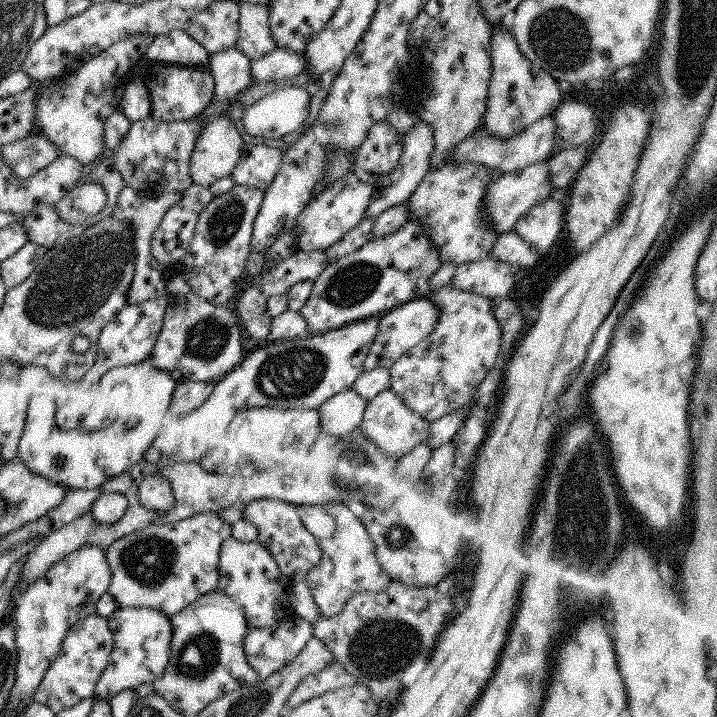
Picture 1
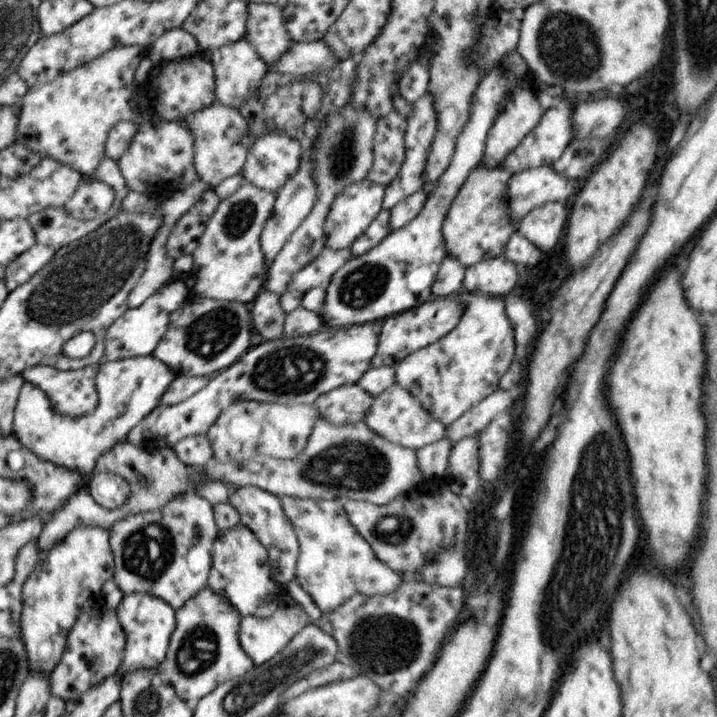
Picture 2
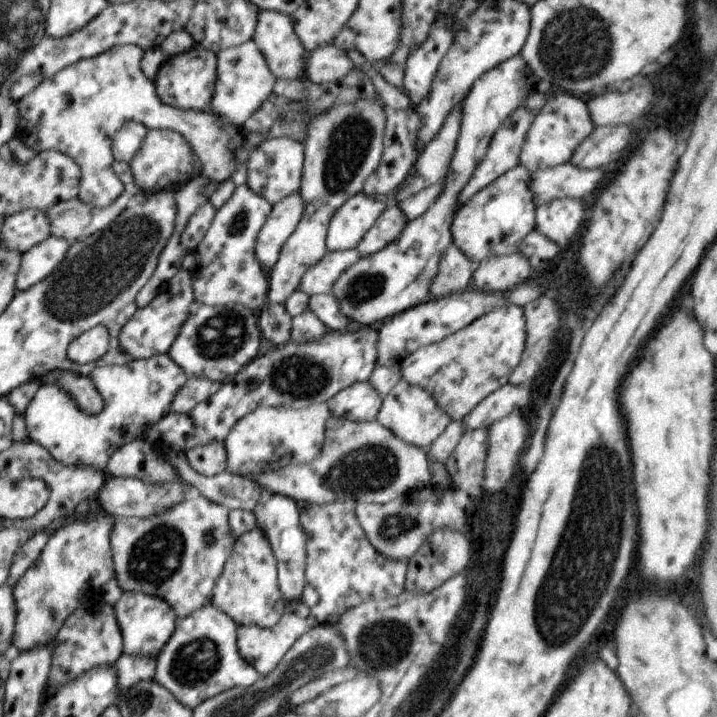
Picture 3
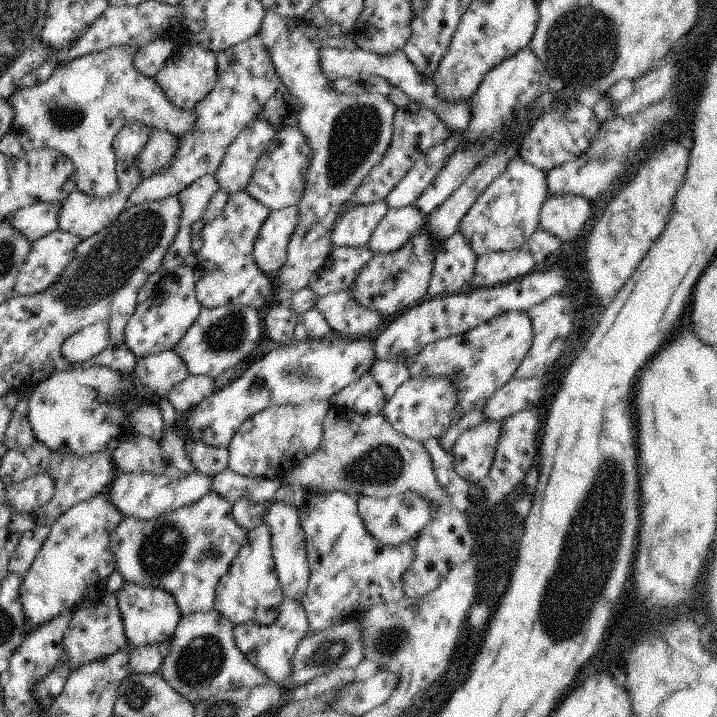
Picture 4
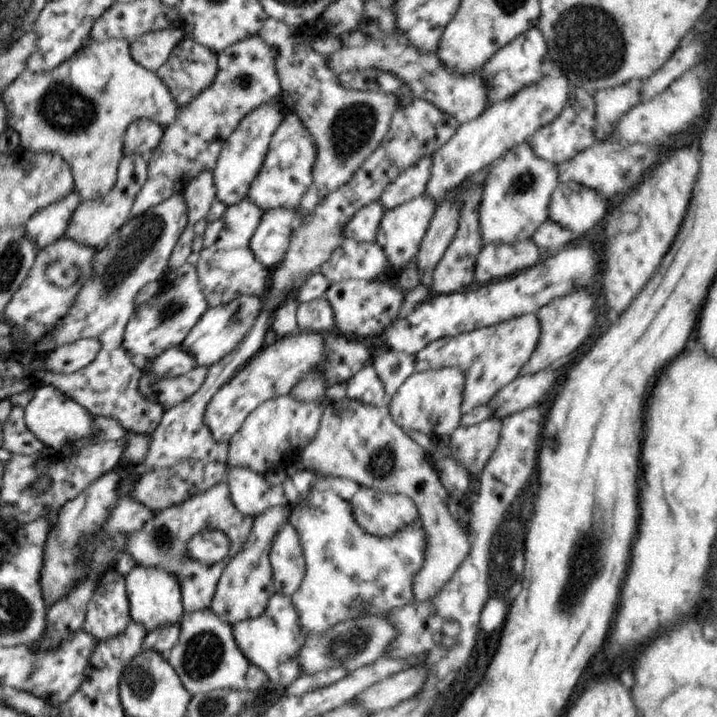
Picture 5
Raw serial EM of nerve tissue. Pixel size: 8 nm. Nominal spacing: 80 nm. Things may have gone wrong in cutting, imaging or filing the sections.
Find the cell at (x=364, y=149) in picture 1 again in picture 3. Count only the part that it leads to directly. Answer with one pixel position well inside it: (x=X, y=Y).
(x=399, y=141)

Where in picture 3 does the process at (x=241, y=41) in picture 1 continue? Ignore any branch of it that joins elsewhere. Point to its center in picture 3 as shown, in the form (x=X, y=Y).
(x=275, y=35)

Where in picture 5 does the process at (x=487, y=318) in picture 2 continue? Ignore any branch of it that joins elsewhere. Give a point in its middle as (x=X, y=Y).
(x=491, y=357)

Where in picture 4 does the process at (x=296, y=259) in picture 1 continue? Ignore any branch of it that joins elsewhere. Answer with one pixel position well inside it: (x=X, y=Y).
(x=338, y=272)

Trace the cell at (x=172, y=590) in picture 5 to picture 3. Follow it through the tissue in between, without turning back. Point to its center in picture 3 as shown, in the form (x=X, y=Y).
(x=147, y=624)

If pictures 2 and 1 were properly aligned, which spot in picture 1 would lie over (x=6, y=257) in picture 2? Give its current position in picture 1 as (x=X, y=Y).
(x=9, y=251)

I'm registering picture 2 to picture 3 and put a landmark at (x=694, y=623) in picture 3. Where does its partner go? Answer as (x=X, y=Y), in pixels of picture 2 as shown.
(x=691, y=627)

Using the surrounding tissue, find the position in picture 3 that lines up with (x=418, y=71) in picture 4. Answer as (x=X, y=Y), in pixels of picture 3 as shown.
(x=418, y=71)

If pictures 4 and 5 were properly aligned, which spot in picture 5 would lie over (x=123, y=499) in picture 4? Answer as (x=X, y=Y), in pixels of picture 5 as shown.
(x=124, y=495)

